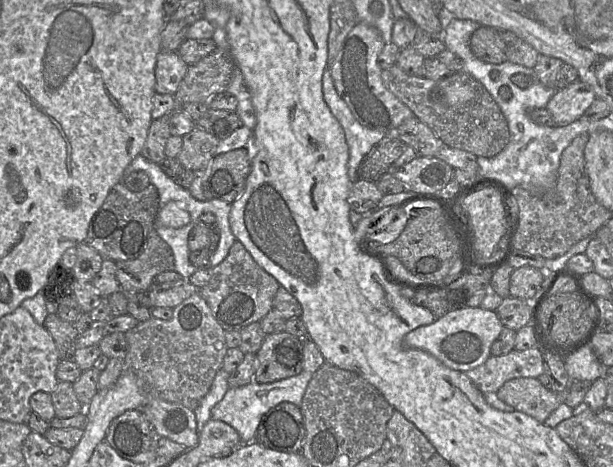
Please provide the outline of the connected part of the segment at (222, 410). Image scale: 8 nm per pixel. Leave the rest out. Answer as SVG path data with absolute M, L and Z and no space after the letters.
M303 370L296 376L272 383L257 383L252 381L244 386L229 388L223 399L212 408L211 418L232 426L238 432L242 444L250 443L254 441L260 420L268 410L281 402L291 402L300 407L312 376L311 372Z

